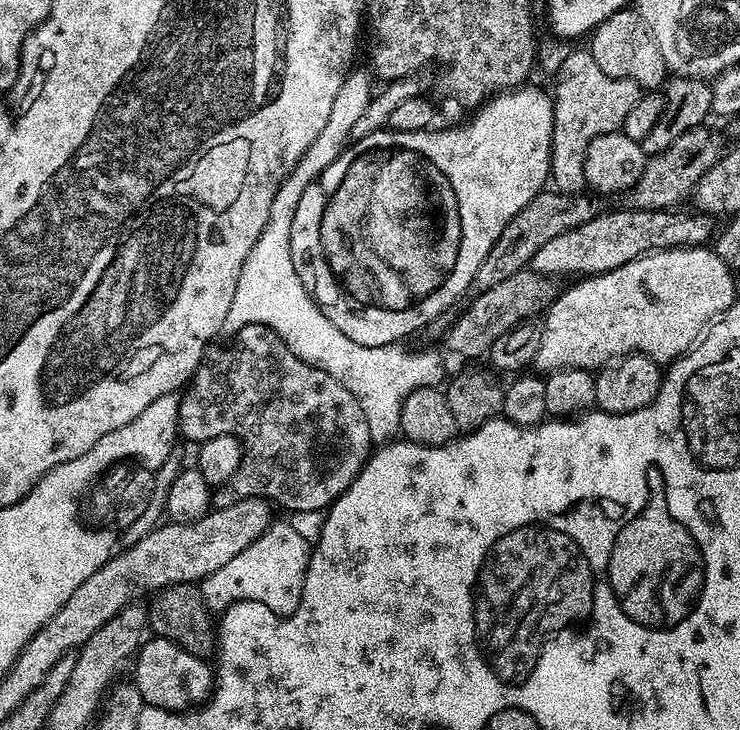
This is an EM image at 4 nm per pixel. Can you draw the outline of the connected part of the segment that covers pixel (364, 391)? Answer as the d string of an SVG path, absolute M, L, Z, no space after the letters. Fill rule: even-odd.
M358 343L356 360L352 360L352 364L340 364L336 372L332 372L332 368L326 369L332 378L340 385L346 386L356 397L366 418L370 436L376 444L387 443L395 437L393 436L395 433L399 433L403 406L414 391L439 387L444 380L438 355L418 354L413 357L401 348L402 346L398 344L366 347Z

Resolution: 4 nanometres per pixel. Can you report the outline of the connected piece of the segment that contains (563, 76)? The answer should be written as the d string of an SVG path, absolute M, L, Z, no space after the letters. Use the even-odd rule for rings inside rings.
M572 51L568 54L572 60L567 60L568 64L565 64L561 59L558 64L558 80L568 80L568 88L555 85L554 128L560 131L560 160L568 162L568 152L572 152L571 163L580 166L584 163L584 159L580 157L580 148L588 148L592 140L617 131L616 122L618 122L618 130L623 129L626 118L640 100L642 89L633 80L614 78L606 73L600 76L603 72L602 66L598 66L598 62L592 64L594 60L588 60L588 55L575 56ZM572 68L576 68L576 72L572 72ZM614 102L618 104L618 110L620 110L616 112L618 114L616 118L620 118L616 122L608 114ZM596 108L598 108L598 114L596 114Z

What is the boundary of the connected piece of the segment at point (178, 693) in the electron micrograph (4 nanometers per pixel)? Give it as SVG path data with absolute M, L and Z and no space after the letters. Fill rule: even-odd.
M154 636L151 639L147 639L139 649L140 662L136 666L134 680L145 705L168 711L187 711L205 703L213 695L216 686L216 676L213 669L211 672L209 663L163 636Z

